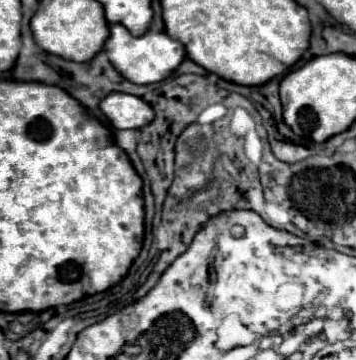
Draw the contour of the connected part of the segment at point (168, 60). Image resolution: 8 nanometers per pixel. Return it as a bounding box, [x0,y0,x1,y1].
[104,25,186,85]

